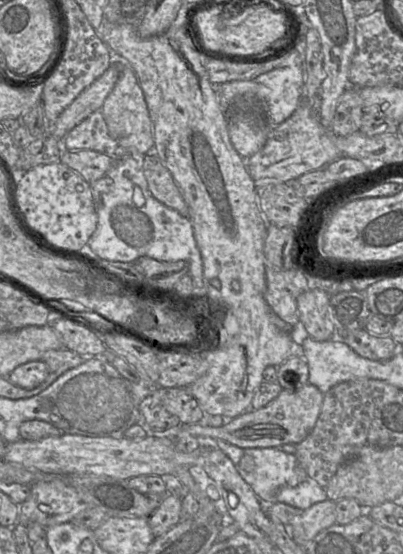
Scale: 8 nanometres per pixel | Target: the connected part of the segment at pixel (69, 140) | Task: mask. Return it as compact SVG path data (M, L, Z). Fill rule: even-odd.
M98 110L70 130L62 139L63 150L93 150L114 160L128 153L110 136L102 113Z

